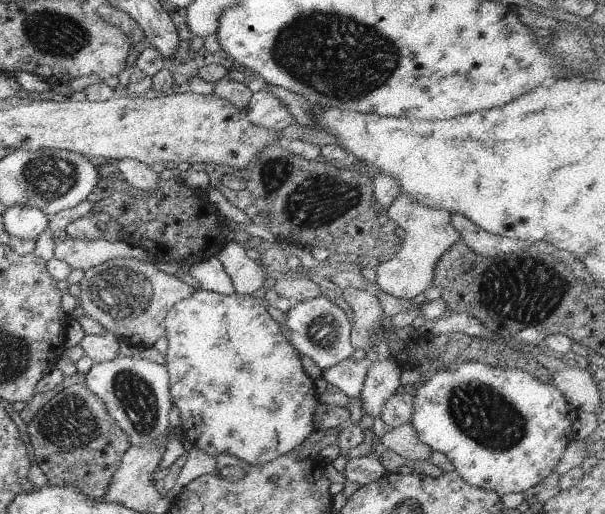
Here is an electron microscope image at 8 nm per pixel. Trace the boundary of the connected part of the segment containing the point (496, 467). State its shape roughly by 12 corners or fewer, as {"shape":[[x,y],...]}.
{"shape":[[458,363],[409,390],[467,483],[527,491],[571,435],[559,390]]}

